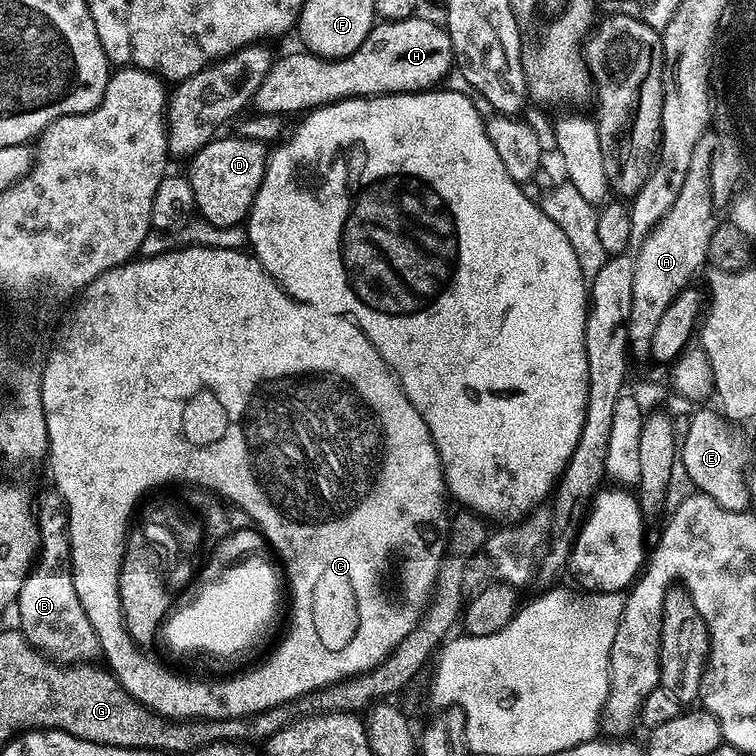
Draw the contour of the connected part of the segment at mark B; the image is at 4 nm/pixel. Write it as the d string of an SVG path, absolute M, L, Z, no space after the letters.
M48 486L40 497L35 497L34 515L40 544L38 555L22 582L14 605L15 611L20 611L19 631L30 643L57 661L91 661L92 655L95 657L99 653L100 643L94 634L94 626L90 626L90 618L86 618L86 610L82 610L82 602L78 602L78 594L74 594L68 509L55 487Z

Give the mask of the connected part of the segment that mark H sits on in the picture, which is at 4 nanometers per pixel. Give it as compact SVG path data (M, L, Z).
M423 15L407 16L405 20L386 20L373 24L366 42L354 54L337 60L328 60L314 52L299 50L275 61L266 74L262 86L256 92L254 104L257 109L273 114L296 112L304 114L321 104L335 104L338 100L351 100L357 96L387 96L397 92L427 92L435 89L436 84L451 68L454 68L452 40L447 27L435 24L432 20L423 20Z

